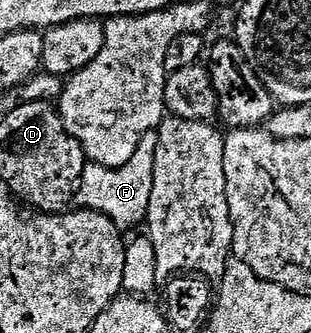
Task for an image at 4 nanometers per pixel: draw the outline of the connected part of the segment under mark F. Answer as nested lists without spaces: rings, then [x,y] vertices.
[[[156,134],[143,137],[143,141],[139,141],[139,149],[135,149],[135,157],[131,157],[131,161],[122,167],[104,167],[98,163],[86,162],[79,196],[80,206],[87,211],[103,213],[122,229],[137,227],[140,223],[142,226],[149,218],[151,185],[155,181],[156,144]]]

